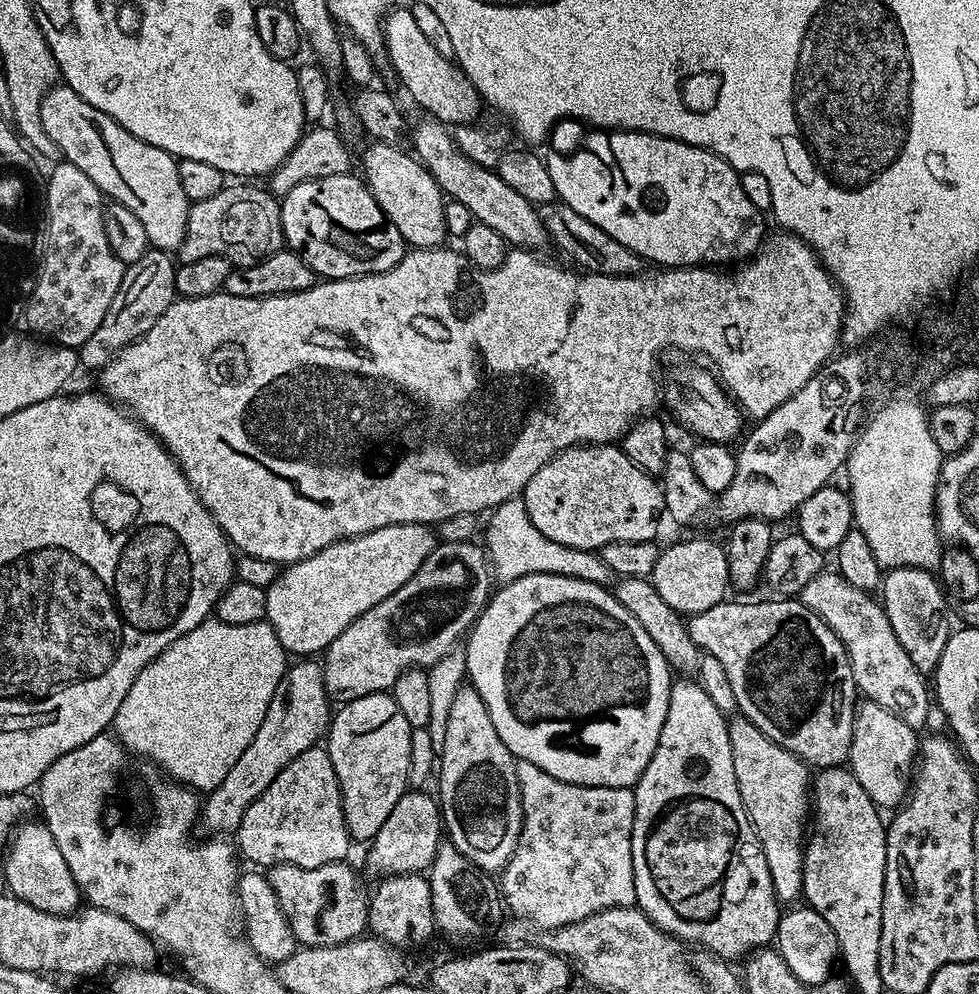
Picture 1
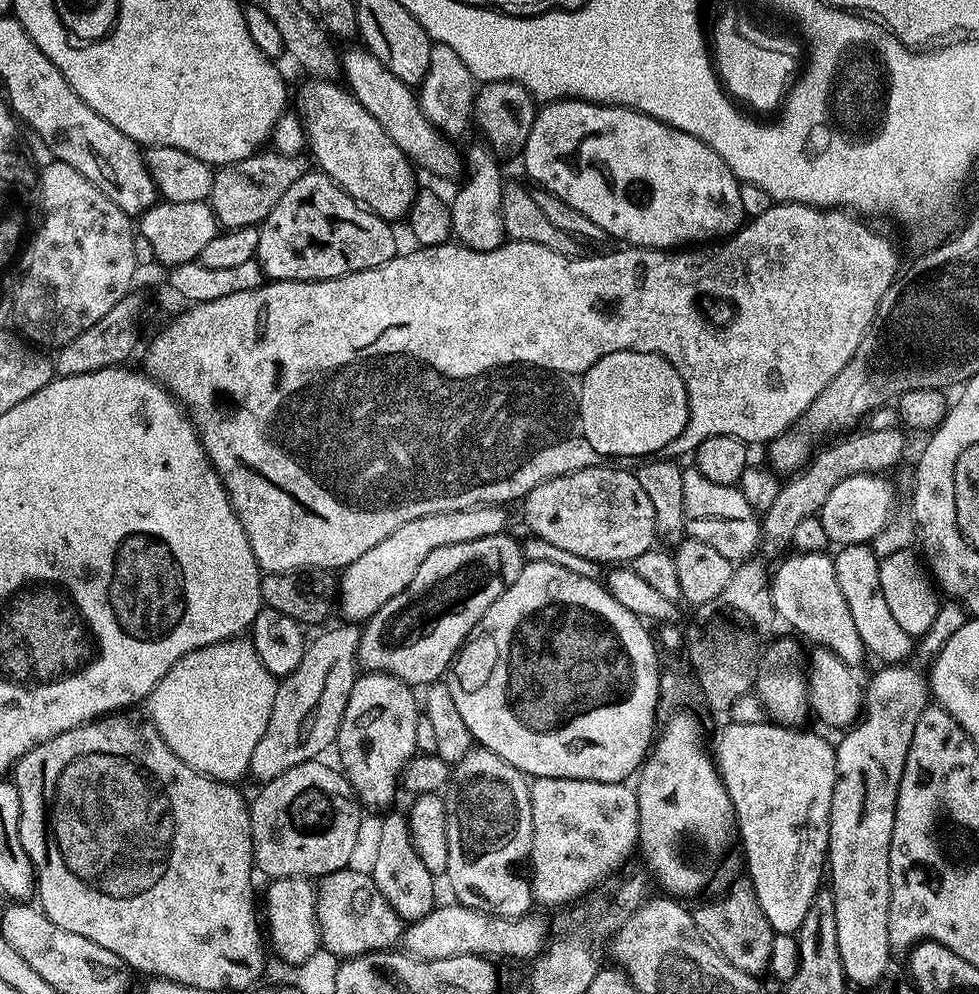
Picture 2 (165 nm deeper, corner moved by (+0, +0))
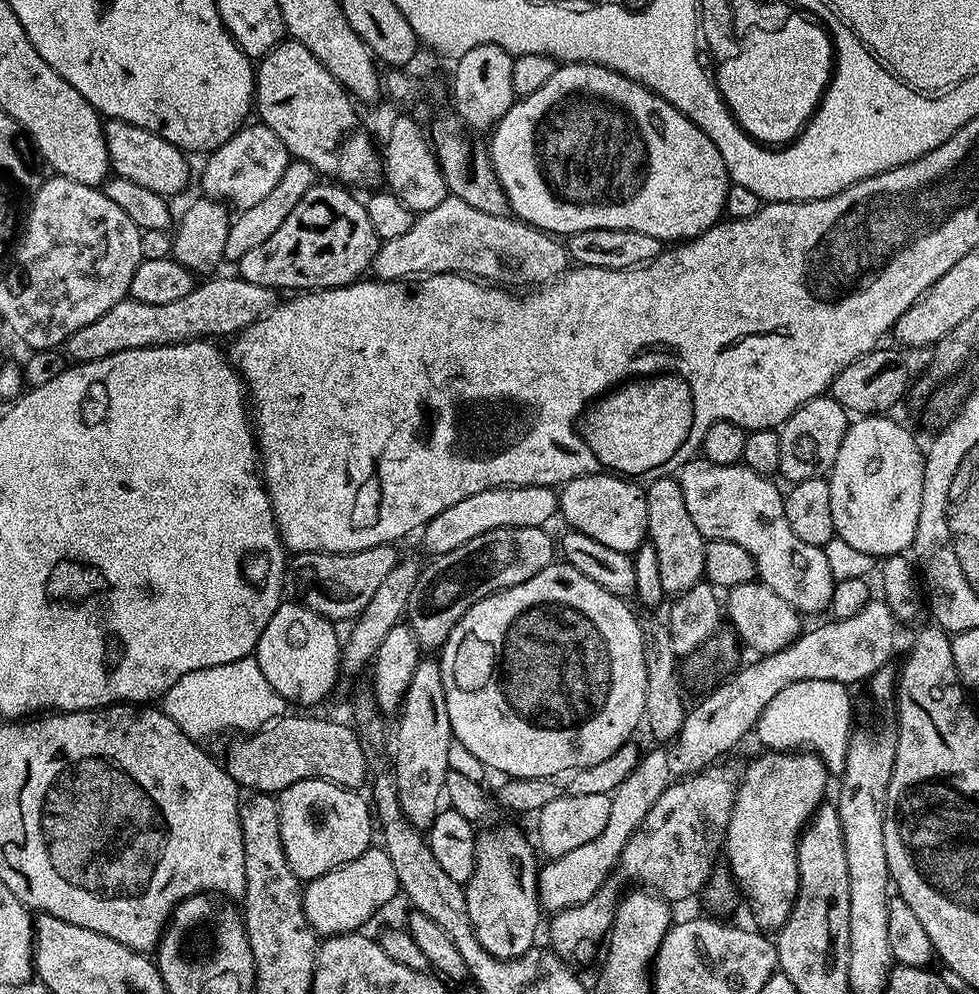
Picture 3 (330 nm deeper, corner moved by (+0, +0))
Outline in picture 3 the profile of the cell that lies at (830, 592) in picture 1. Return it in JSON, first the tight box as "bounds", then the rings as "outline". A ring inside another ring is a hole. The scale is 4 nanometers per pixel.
{"bounds":[678,458,836,612],"outline":[[[692,458],[679,469],[678,479],[682,498],[686,498],[686,510],[690,510],[694,526],[698,526],[705,538],[738,542],[742,550],[750,550],[756,559],[759,583],[770,586],[778,598],[790,602],[797,612],[829,611],[836,580],[824,549],[802,542],[802,538],[790,530],[784,496],[769,477],[750,470],[742,462],[720,466],[703,458]]]}

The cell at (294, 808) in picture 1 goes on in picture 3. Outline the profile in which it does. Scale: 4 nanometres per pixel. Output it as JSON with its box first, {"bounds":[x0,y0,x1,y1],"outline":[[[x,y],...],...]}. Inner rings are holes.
{"bounds":[279,780,374,882],"outline":[[[322,780],[294,782],[279,793],[282,846],[286,850],[286,862],[290,862],[290,870],[301,882],[313,880],[338,866],[349,864],[367,848],[373,847],[374,814],[369,801],[364,801],[360,794],[359,791]]]}

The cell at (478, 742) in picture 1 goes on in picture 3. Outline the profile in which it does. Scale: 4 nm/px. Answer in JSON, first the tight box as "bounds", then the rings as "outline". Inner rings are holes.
{"bounds":[464,827,542,960],"outline":[[[489,827],[477,835],[474,874],[468,879],[464,893],[466,910],[480,945],[494,958],[513,960],[537,943],[536,931],[542,917],[540,891],[536,885],[537,853],[533,841],[531,844],[518,829],[498,827]]]}

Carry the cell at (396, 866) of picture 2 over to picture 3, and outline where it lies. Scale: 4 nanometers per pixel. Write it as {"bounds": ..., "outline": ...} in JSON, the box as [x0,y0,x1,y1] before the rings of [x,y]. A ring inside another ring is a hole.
{"bounds":[396,659,453,830],"outline":[[[421,659],[420,665],[414,670],[414,678],[410,678],[410,686],[404,695],[404,703],[399,709],[400,721],[396,724],[396,793],[398,802],[402,806],[402,814],[421,830],[432,827],[437,812],[441,811],[442,793],[444,783],[450,777],[448,766],[448,748],[453,744],[452,727],[450,726],[450,714],[446,710],[446,694],[444,693],[444,674],[439,659]]]}

